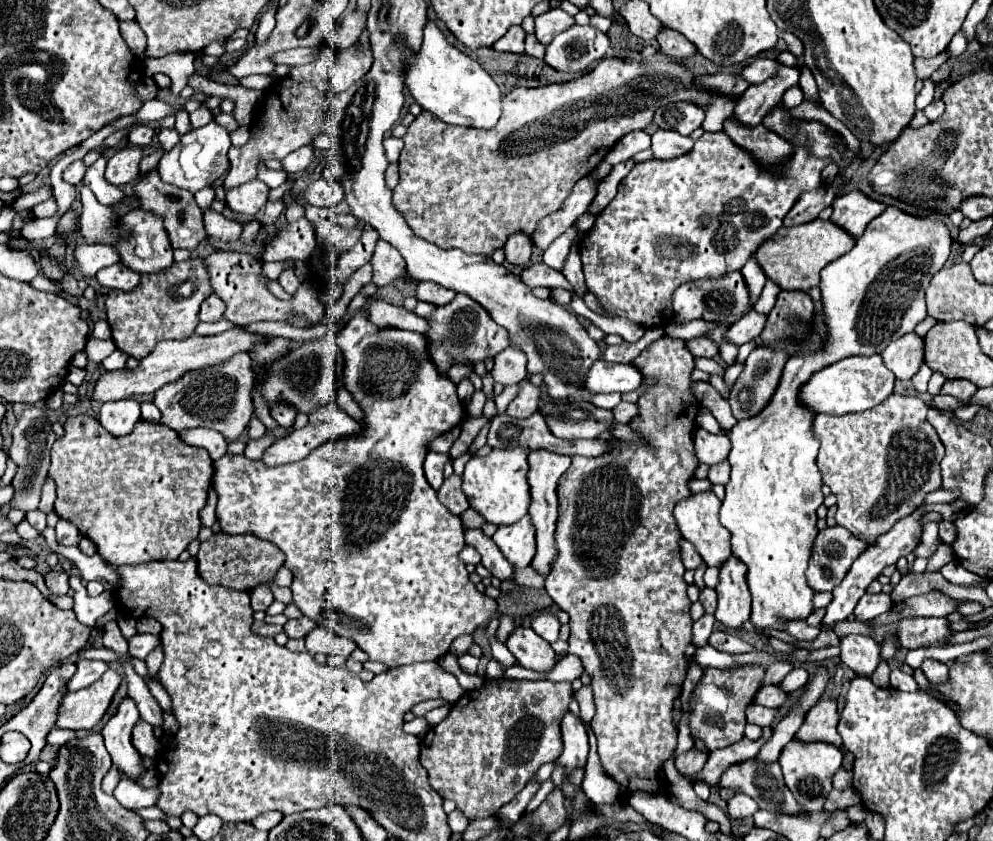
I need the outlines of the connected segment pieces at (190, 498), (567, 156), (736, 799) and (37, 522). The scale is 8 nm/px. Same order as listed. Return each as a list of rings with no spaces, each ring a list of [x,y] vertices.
[[[75,416],[69,418],[65,422],[65,436],[57,438],[57,442],[53,444],[51,450],[51,468],[49,468],[49,476],[57,482],[57,500],[55,500],[55,512],[63,518],[73,522],[81,534],[85,534],[89,540],[93,540],[99,548],[101,558],[107,564],[113,566],[127,566],[127,564],[143,564],[143,562],[151,562],[151,560],[177,560],[177,556],[189,546],[191,540],[195,540],[195,536],[201,530],[201,522],[199,522],[199,510],[205,506],[207,502],[207,490],[211,486],[211,478],[213,478],[213,460],[209,458],[207,450],[203,448],[191,448],[185,446],[185,442],[177,436],[175,430],[169,430],[163,424],[149,424],[145,420],[139,420],[135,424],[135,430],[125,436],[125,438],[115,438],[111,436],[107,430],[103,430],[103,426],[91,418],[91,416]]]
[[[615,54],[615,56],[603,58],[593,72],[589,72],[577,80],[563,82],[563,84],[549,84],[549,86],[541,86],[541,88],[515,88],[515,90],[511,90],[503,98],[503,114],[501,114],[497,126],[491,130],[451,126],[451,124],[445,124],[443,120],[435,118],[431,112],[423,110],[415,118],[415,122],[409,126],[407,134],[403,136],[405,148],[403,148],[401,158],[399,158],[399,184],[393,190],[393,206],[395,206],[395,210],[399,210],[399,214],[403,214],[405,222],[411,226],[415,236],[421,236],[423,240],[433,242],[439,248],[461,248],[467,254],[491,256],[497,248],[503,248],[507,238],[515,232],[523,232],[525,236],[529,236],[529,240],[533,240],[533,232],[535,232],[539,220],[545,218],[547,214],[553,214],[555,210],[559,210],[563,200],[571,194],[575,182],[581,180],[583,176],[591,174],[591,170],[595,170],[595,166],[599,166],[599,162],[607,156],[607,152],[615,146],[617,140],[621,140],[625,134],[629,134],[633,130],[645,130],[653,122],[653,114],[659,106],[665,106],[671,102],[691,102],[691,104],[697,104],[701,108],[707,108],[709,104],[713,104],[715,96],[693,86],[693,80],[695,80],[695,74],[681,64],[657,62],[657,60],[635,60],[629,56],[617,56]]]
[[[735,794],[733,798],[727,800],[727,814],[731,818],[747,818],[753,816],[759,810],[757,802],[753,802],[753,798],[747,798],[743,794]]]
[[[31,510],[31,512],[27,512],[27,514],[25,514],[25,520],[27,520],[31,526],[35,526],[39,532],[47,526],[47,524],[45,524],[45,514],[43,514],[41,510]]]

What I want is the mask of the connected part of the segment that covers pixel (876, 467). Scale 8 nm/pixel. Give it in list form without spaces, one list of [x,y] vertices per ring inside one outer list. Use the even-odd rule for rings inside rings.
[[[891,394],[883,404],[875,406],[875,410],[867,410],[863,414],[817,414],[813,422],[813,432],[821,442],[817,466],[823,476],[823,484],[831,488],[837,498],[837,524],[847,528],[857,538],[867,544],[875,544],[881,534],[891,530],[891,526],[917,510],[929,492],[941,488],[941,460],[945,456],[945,448],[935,434],[933,426],[927,422],[927,404],[917,396],[897,396]]]

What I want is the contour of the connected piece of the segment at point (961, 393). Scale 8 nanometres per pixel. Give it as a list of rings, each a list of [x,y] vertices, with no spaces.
[[[947,380],[941,394],[949,394],[953,398],[957,398],[959,402],[969,402],[977,392],[977,386],[965,380]]]

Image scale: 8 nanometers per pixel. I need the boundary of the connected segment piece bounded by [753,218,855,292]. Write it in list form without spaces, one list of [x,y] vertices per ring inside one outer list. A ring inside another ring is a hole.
[[[811,220],[801,226],[791,226],[779,228],[779,234],[775,238],[769,238],[755,250],[755,260],[759,262],[761,270],[769,280],[773,280],[781,290],[803,290],[807,292],[809,288],[819,284],[819,272],[827,266],[827,258],[839,258],[843,252],[849,252],[855,244],[855,238],[845,234],[839,226],[833,222],[825,220]]]

